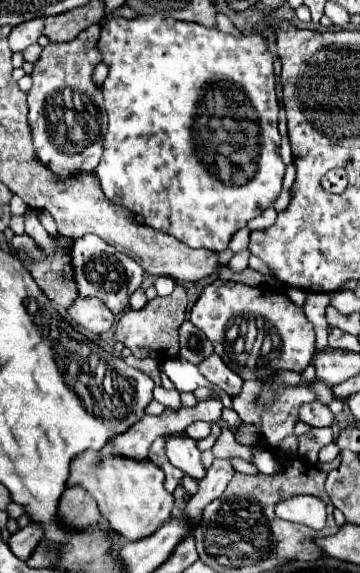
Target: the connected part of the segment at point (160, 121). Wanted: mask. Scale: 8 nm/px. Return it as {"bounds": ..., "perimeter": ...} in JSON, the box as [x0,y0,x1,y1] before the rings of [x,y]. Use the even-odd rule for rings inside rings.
{"bounds":[96,16,286,252],"perimeter":[[[138,16],[132,20],[114,18],[106,24],[104,30],[106,32],[100,34],[96,48],[102,54],[102,62],[108,66],[108,78],[102,84],[104,104],[108,110],[108,130],[104,136],[104,154],[102,154],[102,160],[96,168],[96,176],[100,178],[106,198],[112,200],[114,204],[120,204],[120,206],[136,212],[136,214],[142,214],[144,222],[148,226],[152,226],[160,232],[168,232],[192,248],[208,248],[214,252],[226,250],[232,234],[236,230],[244,228],[248,220],[260,216],[268,206],[272,206],[282,190],[282,178],[284,178],[286,166],[284,166],[280,152],[278,152],[278,148],[280,148],[280,132],[278,132],[280,108],[278,108],[276,92],[274,92],[274,68],[272,68],[274,58],[272,58],[270,50],[266,48],[260,34],[244,34],[242,38],[234,38],[234,36],[224,34],[220,30],[210,30],[206,26],[198,26],[196,22],[178,22],[174,18],[158,18],[158,16]],[[218,78],[230,78],[230,82],[238,82],[238,86],[242,86],[242,90],[246,90],[246,98],[250,98],[250,102],[254,102],[254,110],[258,110],[258,126],[262,126],[262,154],[258,154],[258,170],[254,170],[254,178],[250,178],[250,182],[242,182],[242,186],[226,186],[226,182],[218,182],[218,178],[214,178],[214,174],[206,174],[206,166],[202,166],[202,162],[198,162],[198,158],[194,158],[194,142],[190,142],[190,118],[194,118],[194,102],[198,102],[198,130],[200,130],[202,86],[206,86],[206,82],[218,82]]]}

